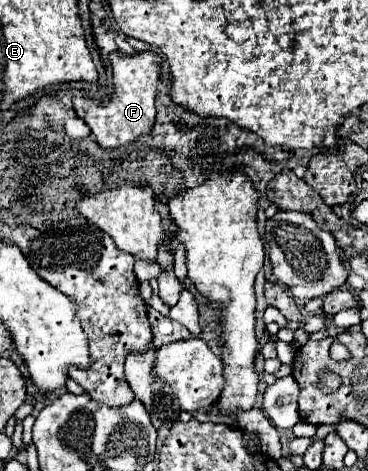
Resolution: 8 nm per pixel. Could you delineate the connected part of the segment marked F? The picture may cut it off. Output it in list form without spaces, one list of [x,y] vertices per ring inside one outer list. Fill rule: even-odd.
[[[152,51],[136,53],[136,55],[122,55],[112,53],[110,61],[114,67],[114,95],[112,99],[92,101],[92,99],[74,99],[76,115],[90,127],[96,137],[96,143],[102,149],[118,149],[122,145],[134,143],[140,135],[148,135],[154,129],[156,119],[156,93],[160,83],[162,71],[162,57]]]

